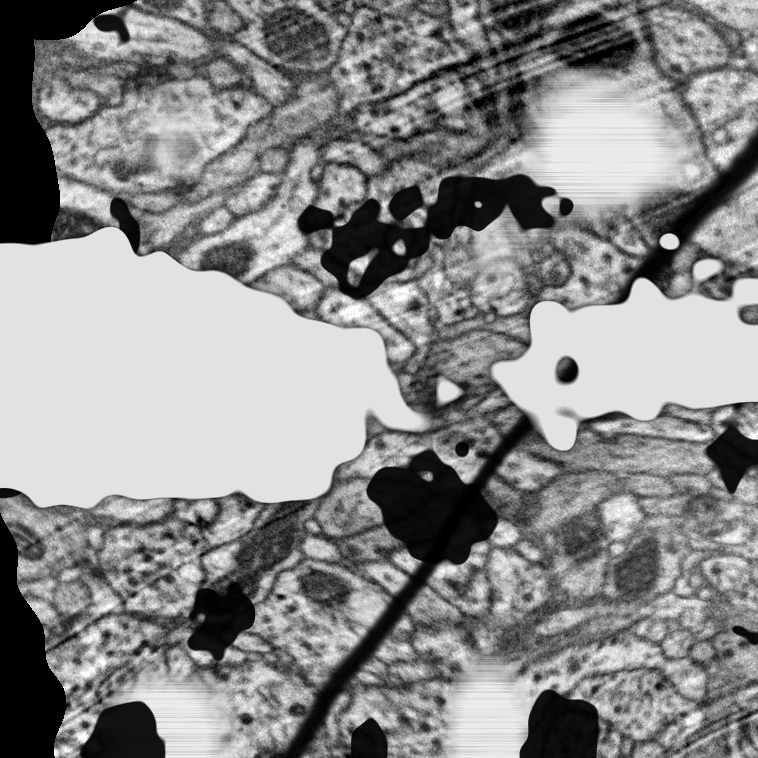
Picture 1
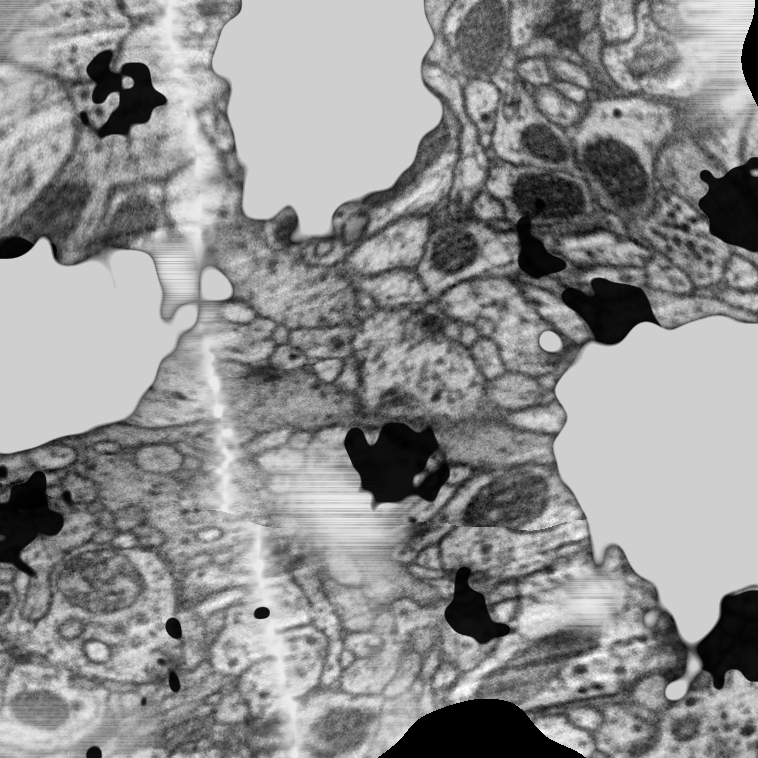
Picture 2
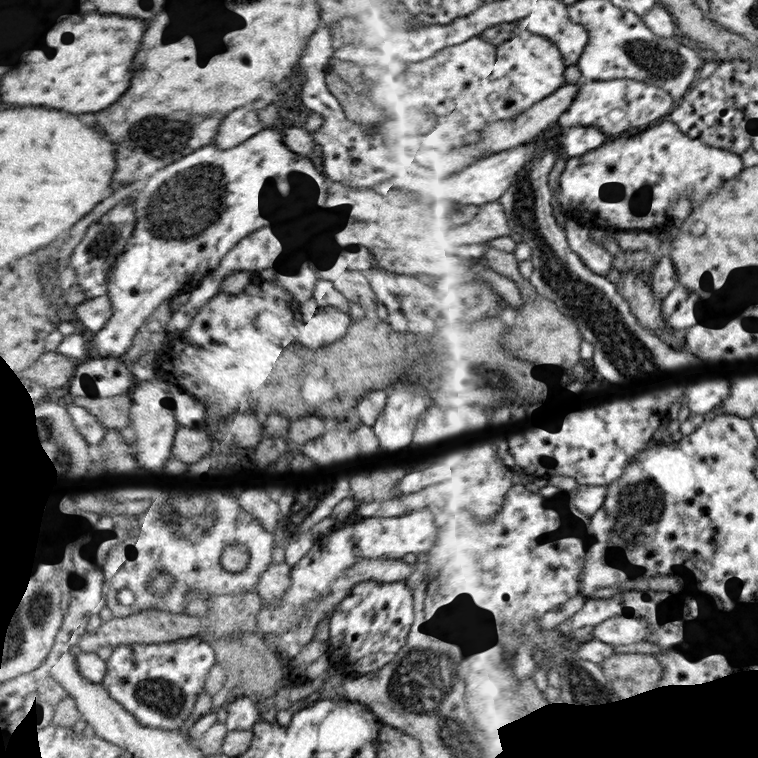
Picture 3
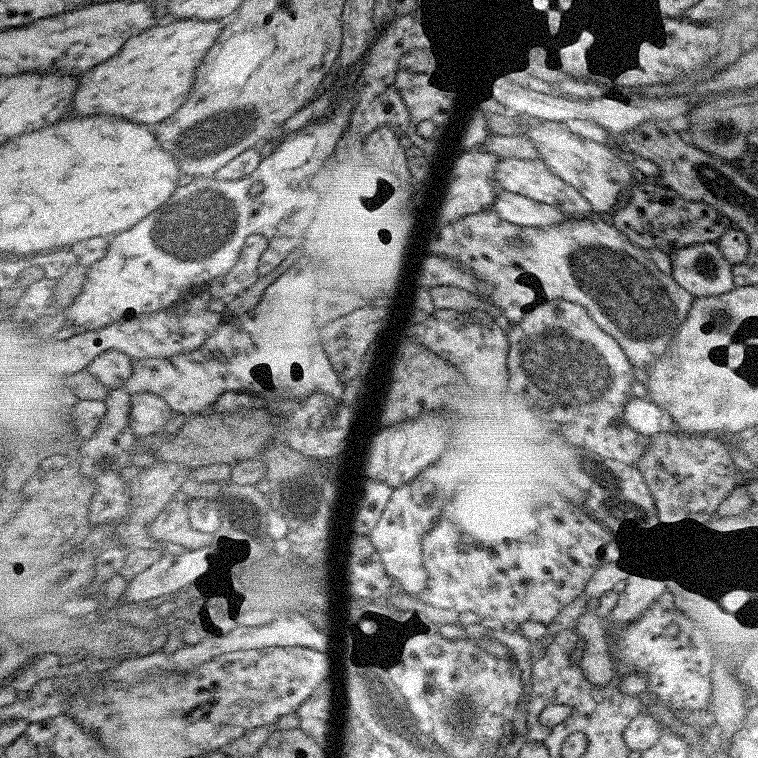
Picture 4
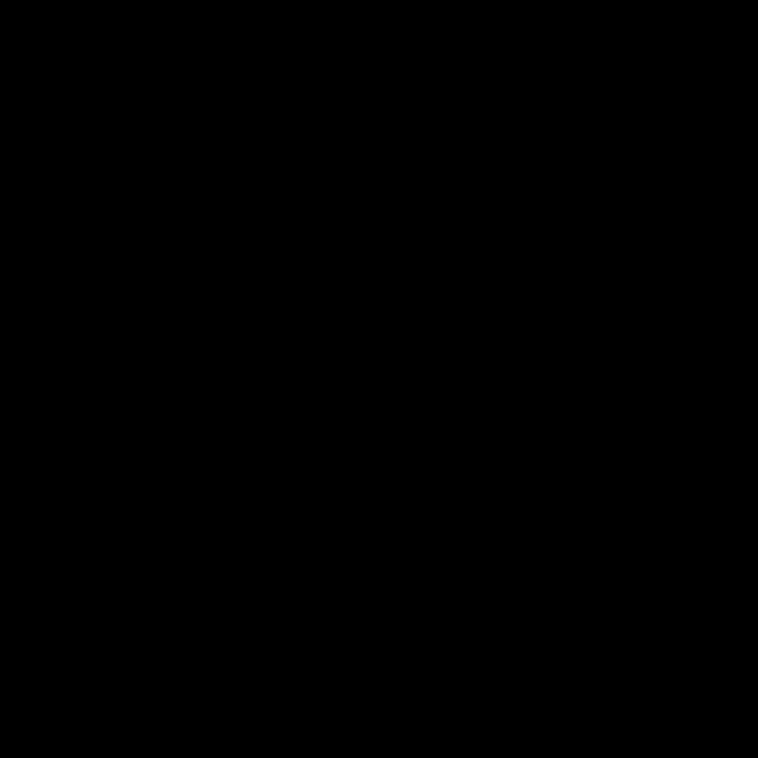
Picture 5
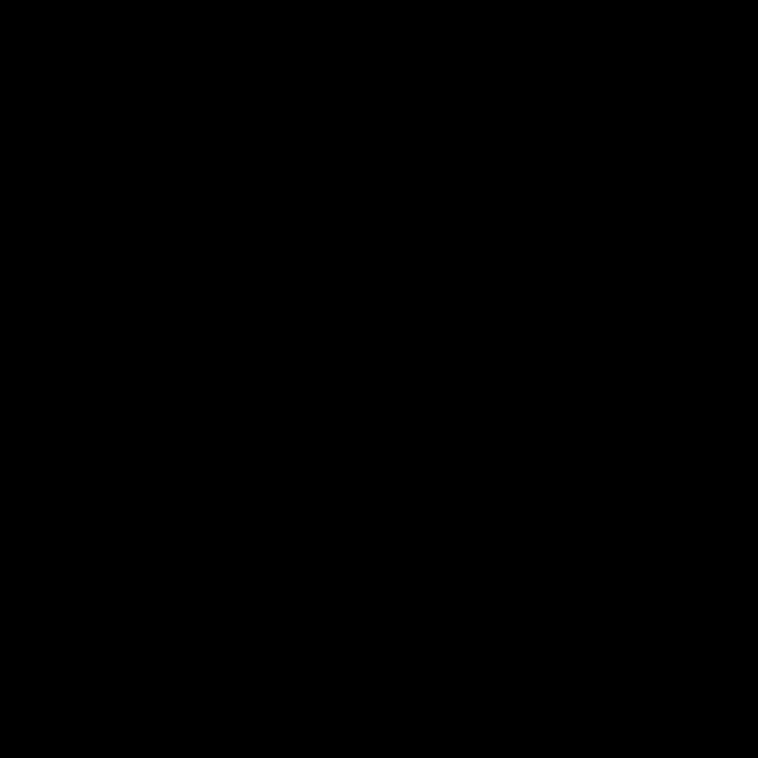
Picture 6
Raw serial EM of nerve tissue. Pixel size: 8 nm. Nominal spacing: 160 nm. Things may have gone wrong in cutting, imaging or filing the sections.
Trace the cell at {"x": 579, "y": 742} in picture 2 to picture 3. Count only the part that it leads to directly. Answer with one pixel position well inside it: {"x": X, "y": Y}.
{"x": 625, "y": 631}

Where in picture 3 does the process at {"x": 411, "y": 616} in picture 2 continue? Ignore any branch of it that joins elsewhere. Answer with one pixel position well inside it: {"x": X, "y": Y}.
{"x": 529, "y": 559}

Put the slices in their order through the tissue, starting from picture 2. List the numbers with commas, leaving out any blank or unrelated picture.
2, 3, 1, 4

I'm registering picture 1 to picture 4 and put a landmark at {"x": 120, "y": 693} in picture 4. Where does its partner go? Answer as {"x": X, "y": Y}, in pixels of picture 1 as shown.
{"x": 756, "y": 691}

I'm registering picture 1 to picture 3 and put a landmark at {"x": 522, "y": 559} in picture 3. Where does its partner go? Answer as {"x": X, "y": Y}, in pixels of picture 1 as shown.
{"x": 429, "y": 754}

